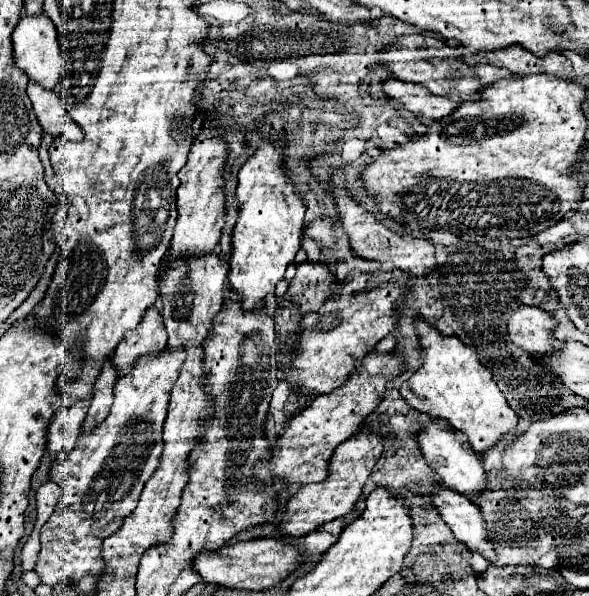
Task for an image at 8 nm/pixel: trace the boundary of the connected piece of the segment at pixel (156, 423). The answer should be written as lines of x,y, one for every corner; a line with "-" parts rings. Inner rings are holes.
162,354
160,358
152,358
152,362
138,362
136,370
132,374
126,374
120,378
114,386
114,404
108,414
108,418
96,426
94,434
80,436
78,446
54,466
52,478
62,488
62,498
56,504
54,512
50,514
48,522
40,530
42,548
36,560
34,568
100,568
102,570
102,558
100,548
102,540
108,534
114,534
120,528
120,522
136,508
136,500
140,496
140,490
144,488
144,482
152,476
152,470
156,470
160,460
160,430
164,424
164,414
168,410
170,390
176,382
178,370
182,366
184,354

